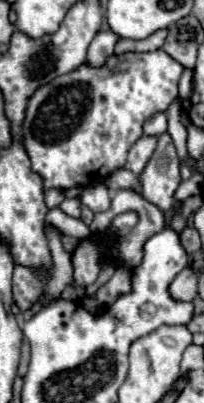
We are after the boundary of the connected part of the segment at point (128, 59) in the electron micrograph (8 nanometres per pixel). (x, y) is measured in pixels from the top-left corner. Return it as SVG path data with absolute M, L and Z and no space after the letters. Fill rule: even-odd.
M159 48L155 52L111 54L99 68L91 68L85 62L75 68L75 72L67 72L39 86L35 90L35 96L27 100L27 116L23 120L21 136L31 160L31 170L41 176L43 188L85 188L87 184L105 180L111 172L123 168L129 148L135 144L135 140L139 140L139 136L143 136L143 122L157 112L165 112L169 104L177 98L181 72L183 66Z

